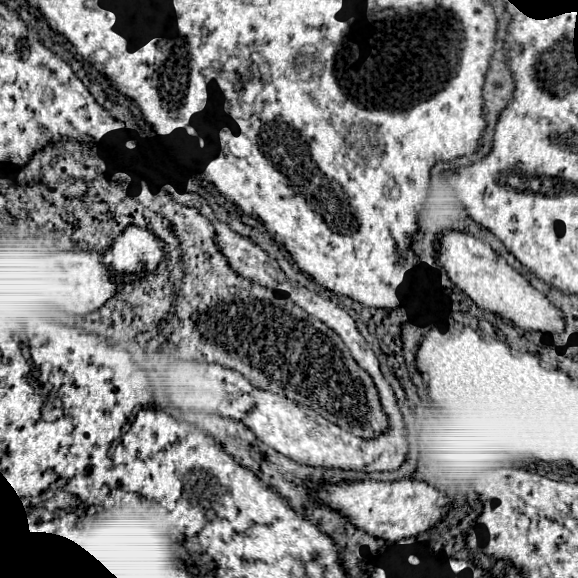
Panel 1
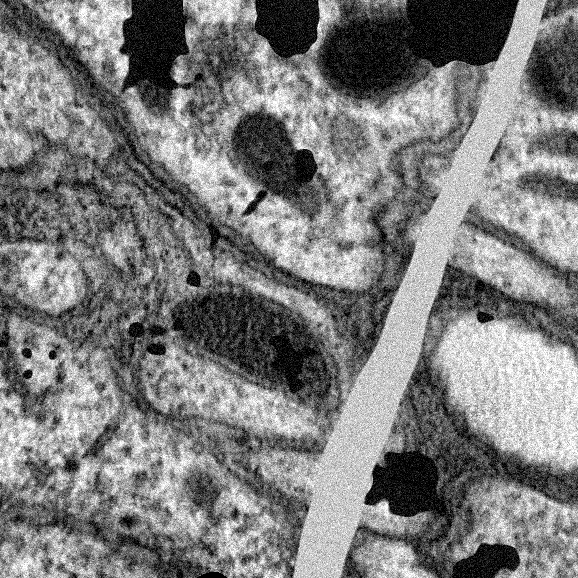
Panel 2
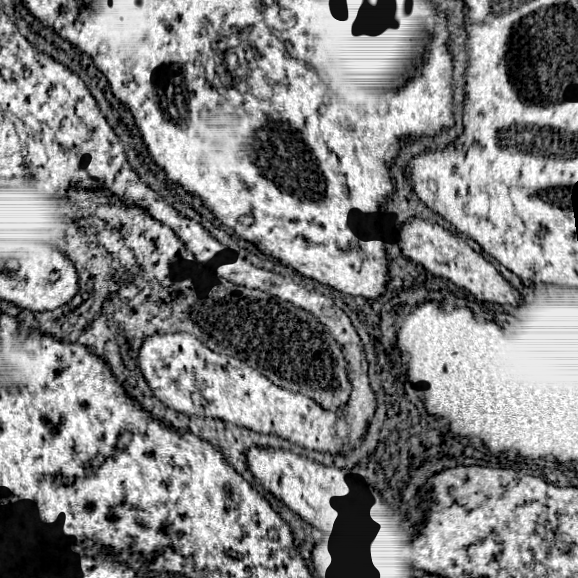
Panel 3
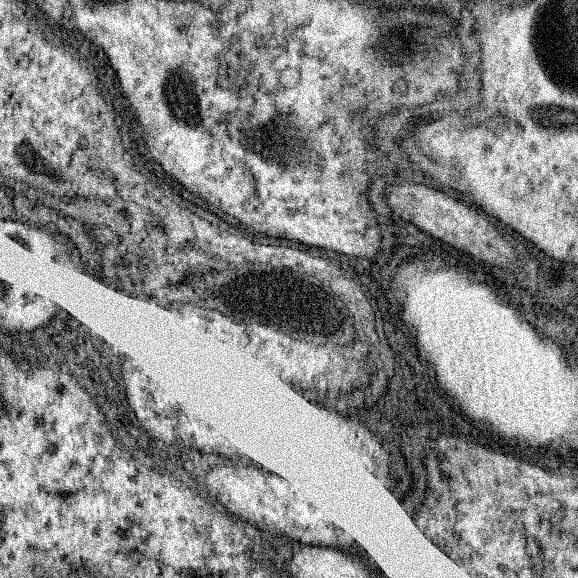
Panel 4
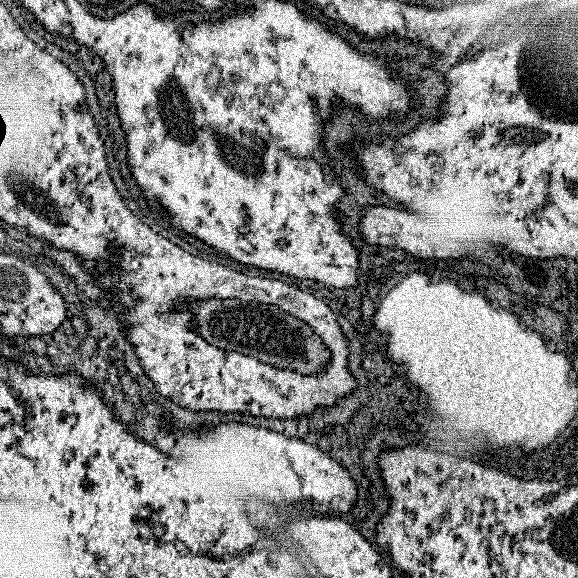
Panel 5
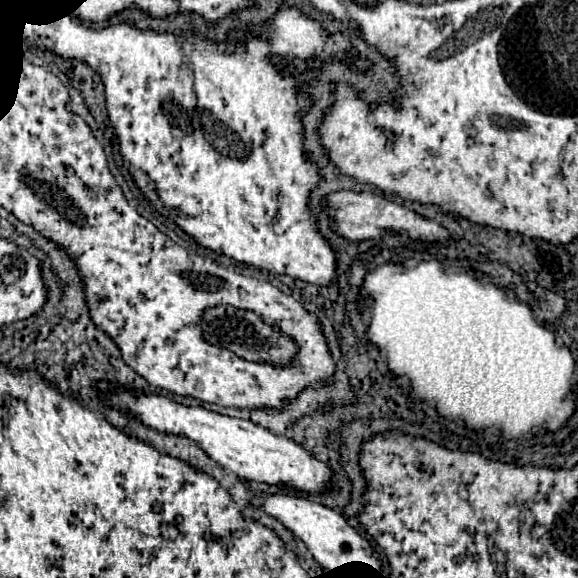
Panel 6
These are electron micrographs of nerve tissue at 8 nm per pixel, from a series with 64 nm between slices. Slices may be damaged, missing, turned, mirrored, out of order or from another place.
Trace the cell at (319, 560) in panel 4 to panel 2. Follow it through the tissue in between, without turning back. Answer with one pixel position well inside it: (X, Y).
(397, 569)

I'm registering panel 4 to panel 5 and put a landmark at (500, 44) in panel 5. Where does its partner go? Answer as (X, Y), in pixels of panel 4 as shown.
(510, 15)

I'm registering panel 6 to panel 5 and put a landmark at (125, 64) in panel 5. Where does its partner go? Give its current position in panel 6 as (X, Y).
(116, 67)

